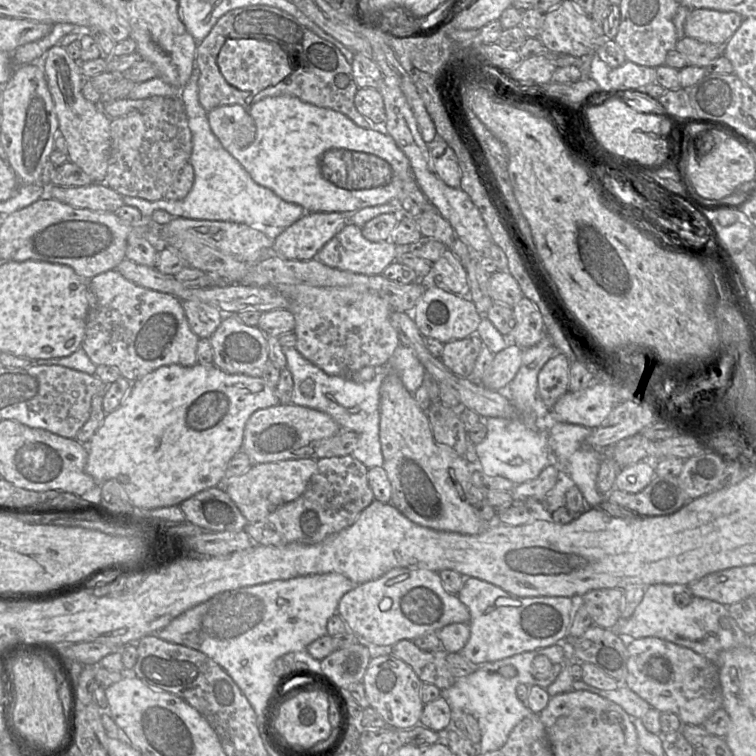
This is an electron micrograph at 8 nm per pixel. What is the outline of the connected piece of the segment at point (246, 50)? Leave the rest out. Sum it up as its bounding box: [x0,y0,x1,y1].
[217,38,297,93]

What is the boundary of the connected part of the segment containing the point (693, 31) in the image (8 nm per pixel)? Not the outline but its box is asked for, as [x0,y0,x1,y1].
[684,9,743,46]

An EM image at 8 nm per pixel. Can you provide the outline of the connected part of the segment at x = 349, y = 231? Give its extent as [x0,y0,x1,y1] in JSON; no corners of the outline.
[316,223,396,275]

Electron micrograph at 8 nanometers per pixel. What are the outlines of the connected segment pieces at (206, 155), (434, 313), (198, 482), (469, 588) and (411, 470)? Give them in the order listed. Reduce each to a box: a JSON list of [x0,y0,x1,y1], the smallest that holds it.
[[123,67,308,239],[411,284,483,344],[85,363,280,509],[456,578,580,665],[379,372,487,535]]

